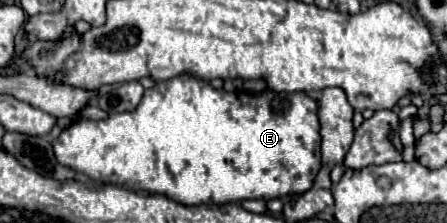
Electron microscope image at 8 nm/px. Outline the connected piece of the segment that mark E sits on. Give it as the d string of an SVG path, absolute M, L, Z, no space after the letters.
M176 76L168 82L158 82L154 88L146 90L142 104L134 112L109 114L107 119L100 121L80 118L80 120L72 122L66 130L62 130L62 134L56 140L52 140L52 148L54 148L54 156L60 164L64 164L76 172L82 172L98 182L110 182L110 184L128 186L134 190L148 190L154 194L164 194L172 200L178 200L180 204L226 204L226 202L236 202L236 200L244 200L244 198L272 200L272 198L280 198L286 194L302 194L302 192L310 190L318 170L322 168L318 132L320 132L320 123L316 116L316 100L303 92L292 92L292 94L280 92L278 94L278 92L264 90L258 96L228 94L224 90L214 90L204 80L198 80L192 76Z

